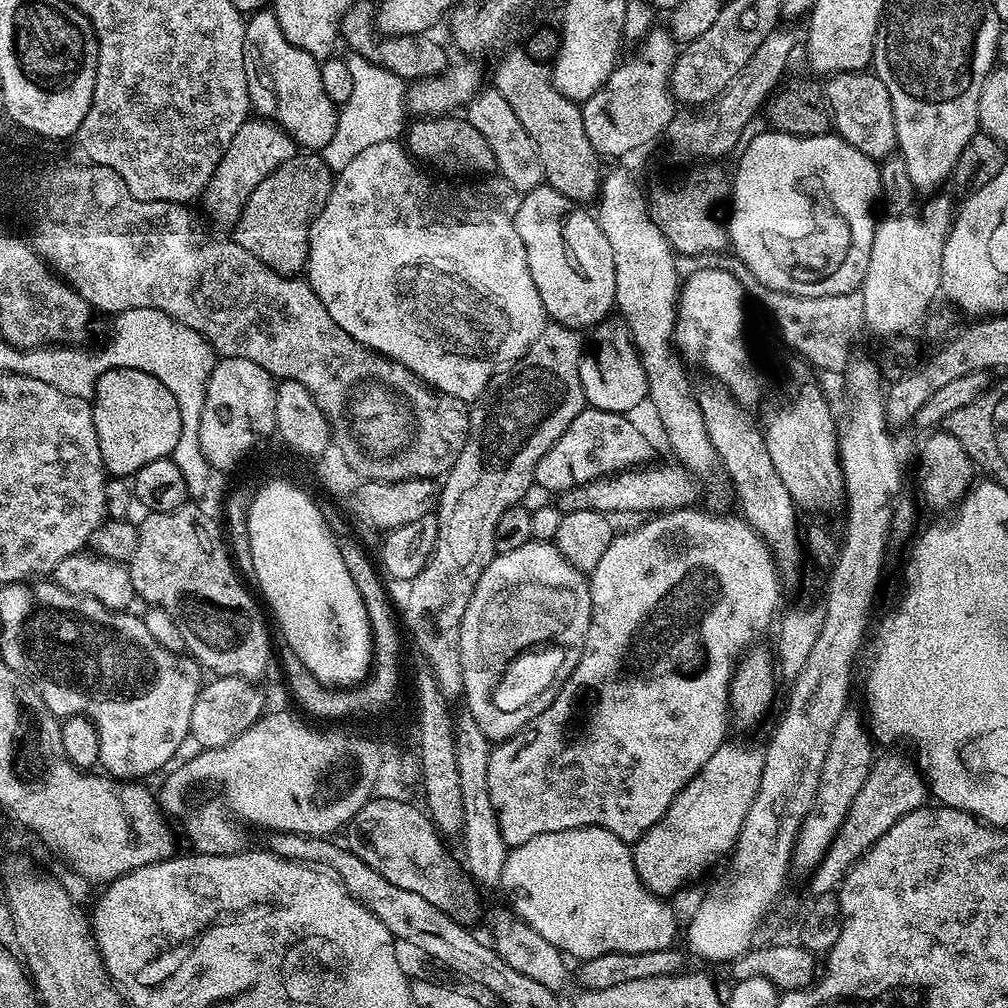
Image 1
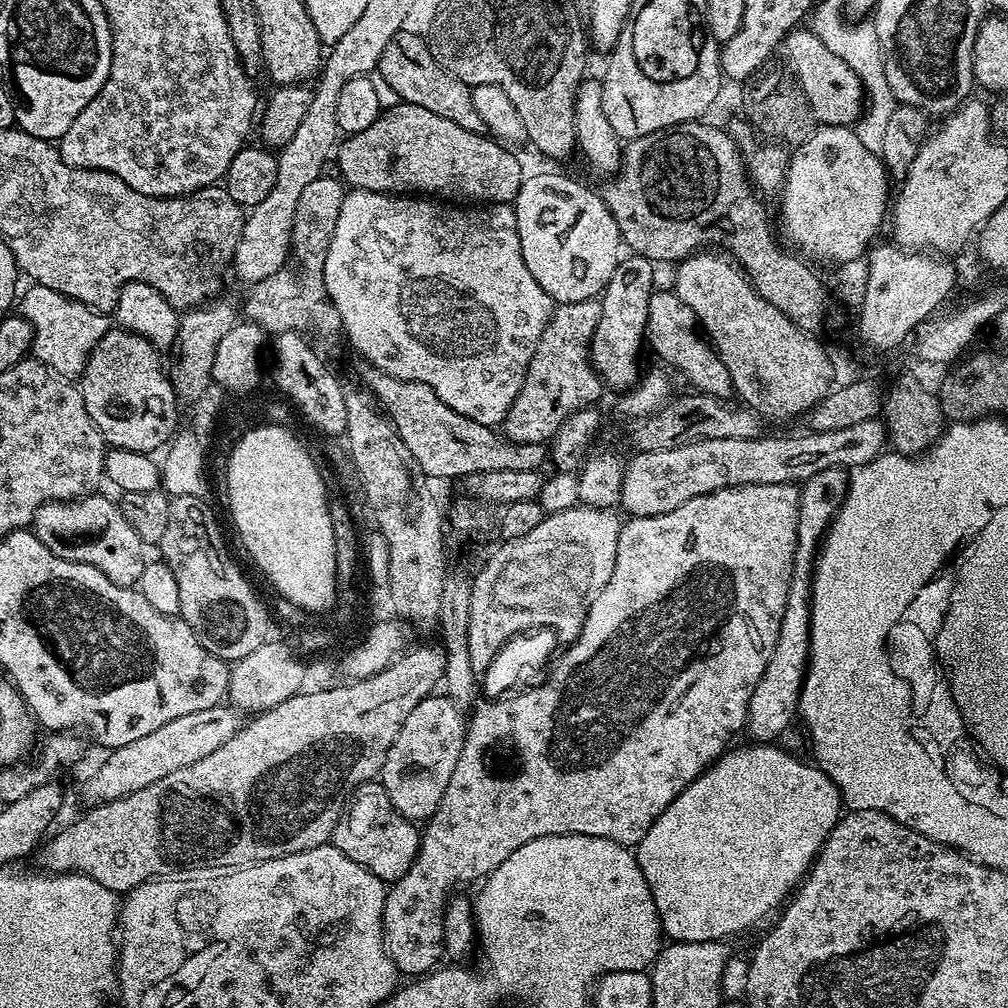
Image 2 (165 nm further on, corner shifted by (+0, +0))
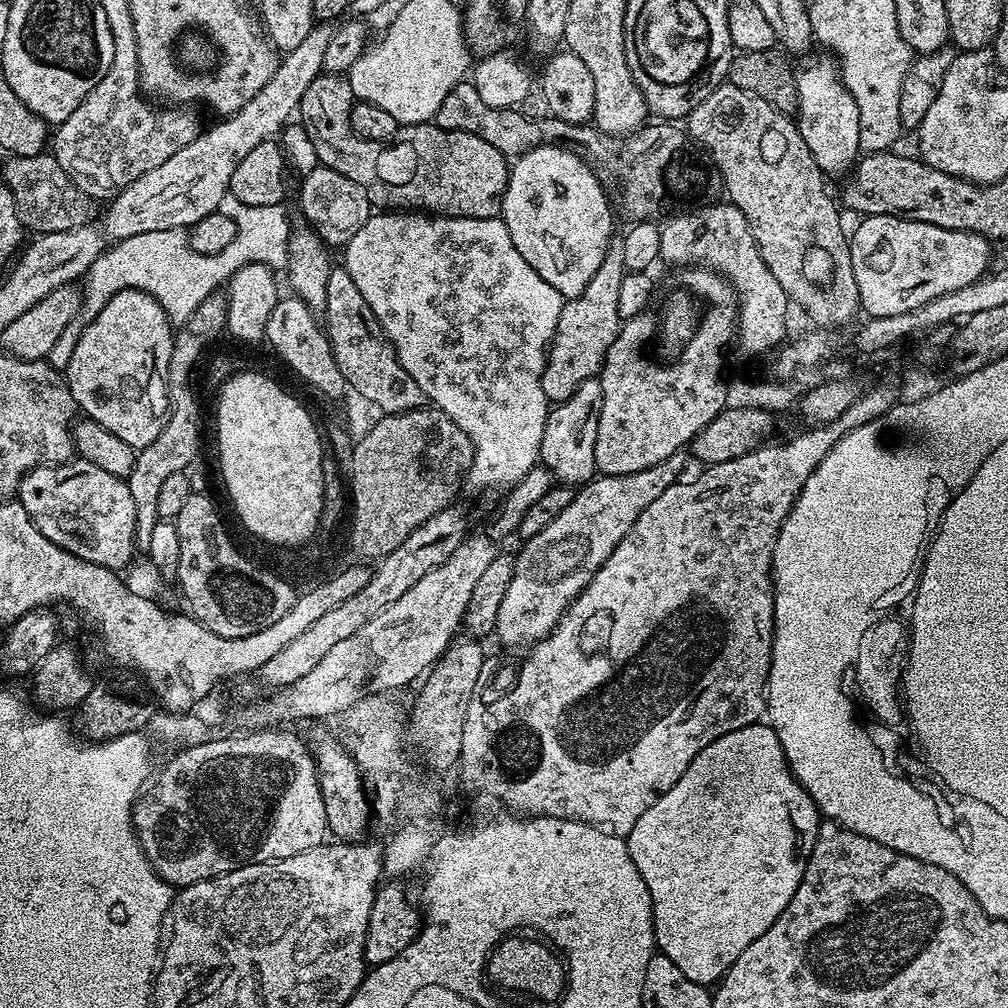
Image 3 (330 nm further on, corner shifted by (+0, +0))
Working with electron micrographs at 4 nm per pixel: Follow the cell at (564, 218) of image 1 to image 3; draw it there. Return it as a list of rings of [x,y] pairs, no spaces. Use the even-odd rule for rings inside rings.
[[[540,144],[537,148],[532,148],[529,152],[515,157],[508,173],[508,185],[502,209],[502,219],[506,230],[510,230],[510,238],[513,240],[514,246],[518,246],[518,254],[522,254],[522,258],[526,258],[526,262],[530,262],[530,266],[534,266],[534,270],[538,270],[541,278],[550,282],[550,286],[554,286],[554,290],[558,290],[560,295],[565,298],[577,296],[582,294],[582,290],[586,290],[586,282],[590,282],[590,278],[594,278],[595,271],[602,264],[602,258],[608,253],[608,245],[613,243],[612,212],[608,209],[608,196],[604,192],[607,192],[605,185],[601,184],[600,179],[596,177],[596,173],[588,165],[587,159],[581,158],[567,147],[554,144]]]

